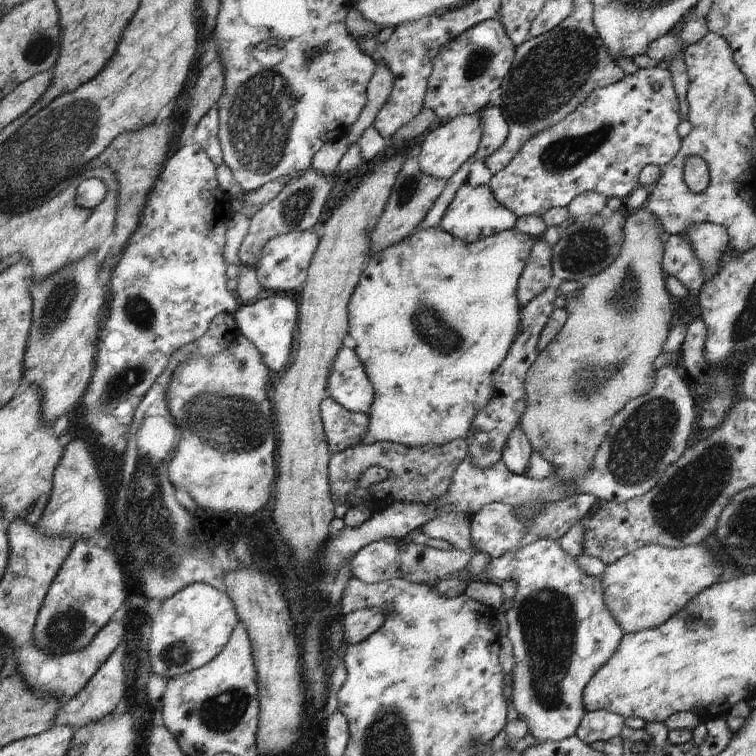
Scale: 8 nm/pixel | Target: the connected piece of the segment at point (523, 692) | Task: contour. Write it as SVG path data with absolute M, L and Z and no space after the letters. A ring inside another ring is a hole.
M543 538L534 544L522 546L520 550L508 550L499 557L490 557L484 568L492 583L499 584L512 580L516 584L516 594L512 608L508 610L508 640L512 642L515 665L511 673L512 703L518 716L524 716L524 722L530 734L539 743L556 742L573 737L580 726L582 717L587 713L582 704L584 688L592 676L604 666L625 636L620 624L610 614L604 602L604 586L599 576L588 576L576 564L576 558L568 556L557 540Z

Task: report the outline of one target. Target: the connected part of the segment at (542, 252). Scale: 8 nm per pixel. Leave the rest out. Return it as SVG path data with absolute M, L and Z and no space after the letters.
M536 238L528 262L518 282L518 306L524 308L536 296L540 296L546 288L559 286L561 281L554 277L551 268L552 248L544 239Z

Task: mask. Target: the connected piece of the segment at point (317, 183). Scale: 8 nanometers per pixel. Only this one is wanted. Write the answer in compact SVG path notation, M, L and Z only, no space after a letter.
M311 166L296 179L290 179L290 182L284 185L284 190L281 190L274 200L260 206L254 216L250 218L248 234L238 249L238 258L241 262L255 269L262 258L262 249L268 240L290 234L290 232L312 231L314 226L322 221L322 211L332 190L334 178L335 176L320 174Z

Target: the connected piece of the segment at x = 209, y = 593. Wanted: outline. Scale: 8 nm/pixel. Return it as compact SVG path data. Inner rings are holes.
M200 583L190 584L172 598L164 600L150 618L152 625L146 646L148 668L166 680L192 672L216 658L239 623L234 604L228 595Z

